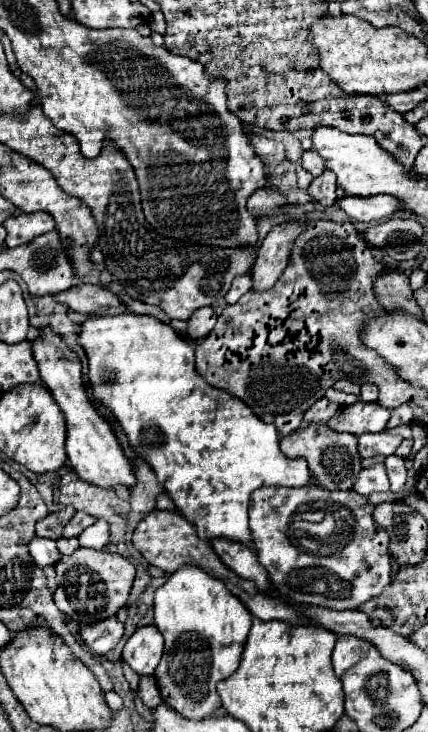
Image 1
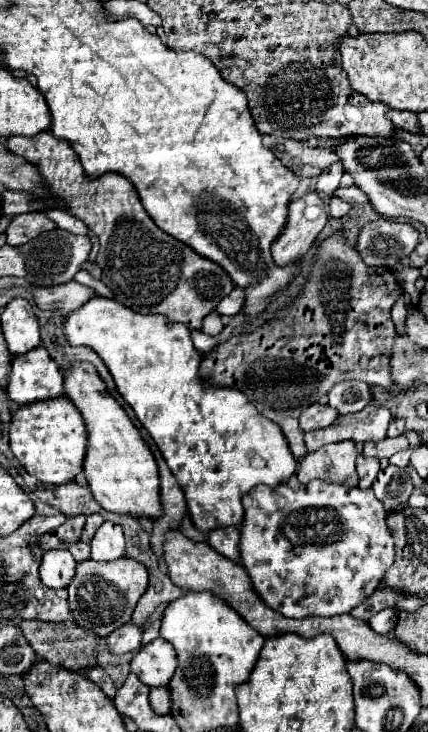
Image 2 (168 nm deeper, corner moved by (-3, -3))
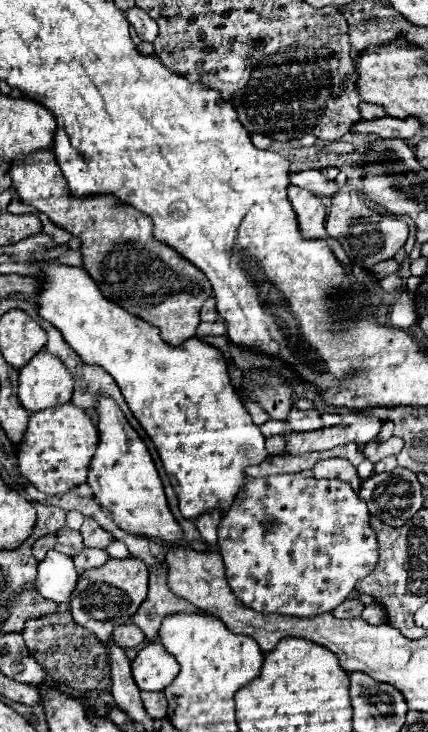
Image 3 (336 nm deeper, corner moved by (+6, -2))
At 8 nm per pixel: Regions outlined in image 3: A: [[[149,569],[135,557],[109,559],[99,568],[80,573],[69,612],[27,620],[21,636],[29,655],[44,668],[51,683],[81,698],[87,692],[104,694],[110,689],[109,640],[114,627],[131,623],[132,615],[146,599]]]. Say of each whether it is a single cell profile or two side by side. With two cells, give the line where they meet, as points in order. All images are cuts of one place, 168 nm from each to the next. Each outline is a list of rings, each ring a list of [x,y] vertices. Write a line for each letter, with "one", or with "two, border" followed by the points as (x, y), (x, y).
A: two, border (69, 612), (70, 616), (78, 624), (90, 631), (107, 651)

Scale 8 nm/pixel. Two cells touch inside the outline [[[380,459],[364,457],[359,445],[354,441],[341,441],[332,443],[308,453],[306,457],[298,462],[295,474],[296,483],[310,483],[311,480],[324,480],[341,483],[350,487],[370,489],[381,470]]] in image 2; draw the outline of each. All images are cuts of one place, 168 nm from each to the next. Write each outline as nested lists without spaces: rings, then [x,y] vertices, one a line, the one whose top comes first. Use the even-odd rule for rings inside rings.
[[[354,441],[325,445],[298,462],[294,479],[296,483],[303,484],[324,480],[358,487],[356,459],[360,453],[361,449]]]
[[[362,453],[356,459],[359,484],[361,489],[370,489],[381,470],[380,459],[364,457]]]

